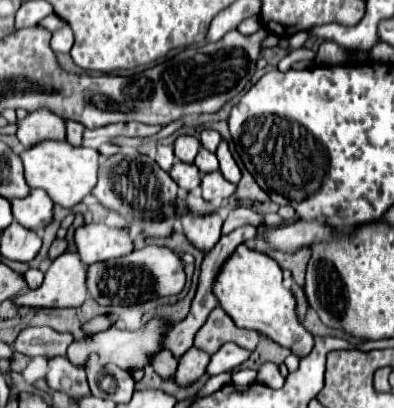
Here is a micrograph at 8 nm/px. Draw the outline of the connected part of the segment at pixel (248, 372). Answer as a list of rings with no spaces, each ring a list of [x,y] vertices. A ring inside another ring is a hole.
[[[240,369],[240,371],[232,373],[232,383],[236,383],[236,385],[250,385],[254,381],[256,381],[256,371],[252,371],[252,369]]]

